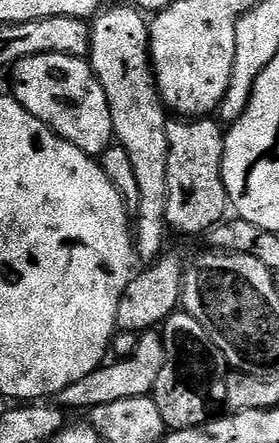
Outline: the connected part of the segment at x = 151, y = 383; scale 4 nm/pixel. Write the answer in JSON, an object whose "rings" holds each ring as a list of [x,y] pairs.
{"rings":[[[145,331],[139,334],[137,346],[130,356],[113,360],[113,365],[105,363],[99,369],[90,371],[90,375],[78,379],[78,383],[70,383],[70,387],[65,387],[56,394],[55,404],[65,411],[71,409],[91,411],[98,407],[106,407],[110,403],[118,403],[118,399],[147,397],[156,388],[158,371],[162,369],[163,358],[163,336],[156,331]]]}

